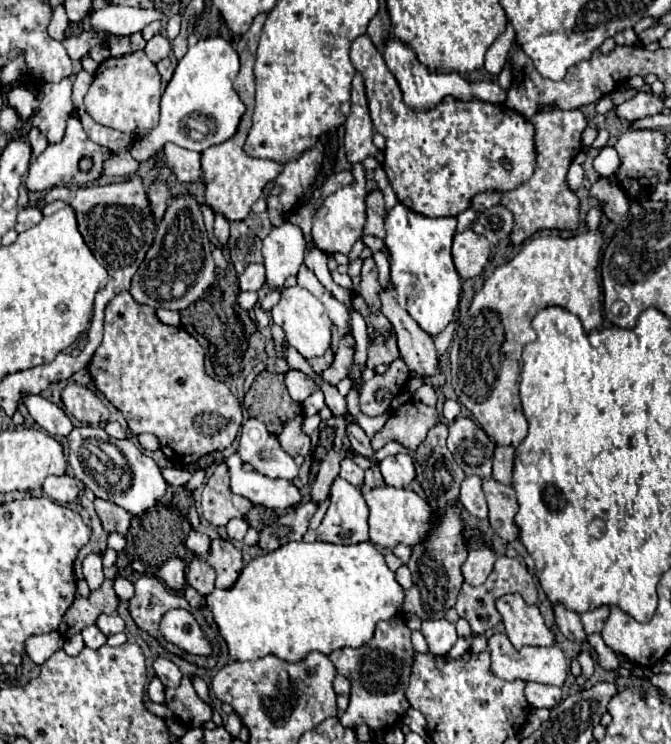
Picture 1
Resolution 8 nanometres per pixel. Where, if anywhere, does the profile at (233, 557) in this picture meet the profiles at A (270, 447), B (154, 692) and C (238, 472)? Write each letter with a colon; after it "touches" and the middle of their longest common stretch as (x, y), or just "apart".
A: apart
B: apart
C: apart

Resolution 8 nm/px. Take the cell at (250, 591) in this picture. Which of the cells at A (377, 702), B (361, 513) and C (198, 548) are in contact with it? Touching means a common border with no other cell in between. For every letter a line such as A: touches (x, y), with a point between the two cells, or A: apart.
A: touches (352, 647)
B: touches (341, 544)
C: apart

